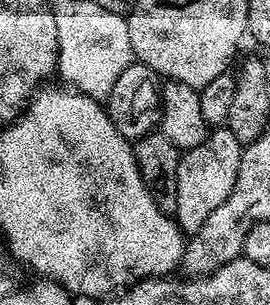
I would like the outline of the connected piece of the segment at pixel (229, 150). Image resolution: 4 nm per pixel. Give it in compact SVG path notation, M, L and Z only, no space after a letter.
M217 125L206 134L202 143L195 145L189 151L181 152L179 169L175 177L175 209L173 215L177 226L186 236L196 235L199 229L203 229L203 221L207 221L207 217L211 217L211 213L215 213L215 209L219 209L219 205L223 205L223 201L227 201L227 197L235 185L235 177L239 173L242 150L243 144L235 137L235 133L231 133L228 126Z

